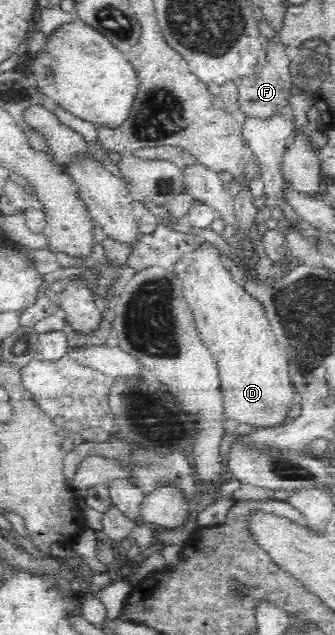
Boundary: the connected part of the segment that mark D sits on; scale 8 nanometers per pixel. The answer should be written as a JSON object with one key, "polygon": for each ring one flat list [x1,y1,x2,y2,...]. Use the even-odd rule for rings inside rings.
{"polygon":[[211,243,202,244,188,261,187,275,182,279,182,283,187,303,195,317,196,330,203,339,203,345,213,353,219,367,225,417,259,428,283,425,289,422,287,415,297,396,290,376,287,352,277,343,262,303,247,294,244,287,234,281,230,271,223,267,221,259,218,248]]}

